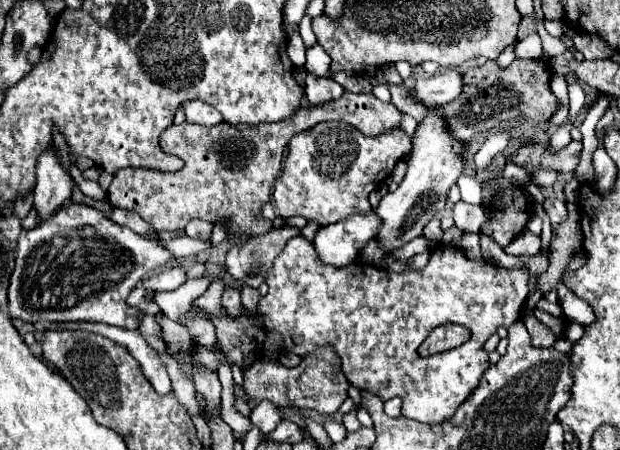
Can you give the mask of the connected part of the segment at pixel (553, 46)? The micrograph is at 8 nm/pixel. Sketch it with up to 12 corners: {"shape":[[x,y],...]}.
{"shape":[[538,21],[542,47],[552,57],[566,51],[564,41],[556,41],[544,31],[544,21]]}

